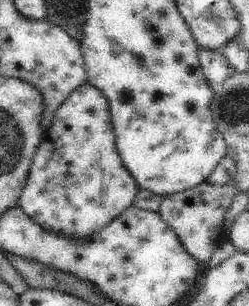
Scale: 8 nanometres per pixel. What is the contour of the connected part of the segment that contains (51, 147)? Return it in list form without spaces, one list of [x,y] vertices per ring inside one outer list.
[[[87,80],[57,108],[17,205],[47,232],[81,240],[101,232],[125,212],[139,189],[117,152],[109,101]]]

